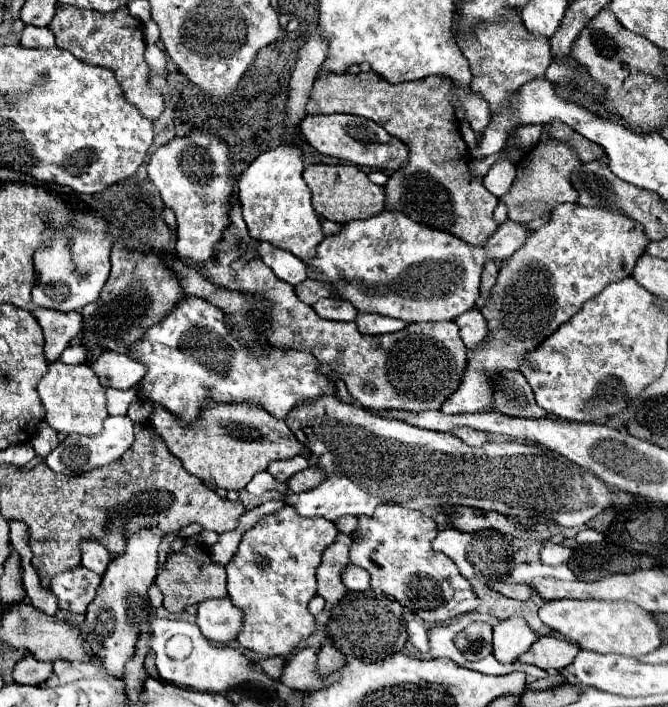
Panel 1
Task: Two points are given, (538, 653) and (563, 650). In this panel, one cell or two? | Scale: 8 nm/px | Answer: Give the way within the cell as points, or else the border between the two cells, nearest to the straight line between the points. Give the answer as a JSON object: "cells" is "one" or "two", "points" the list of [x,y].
{"cells":"one","points":[[551,651]]}

